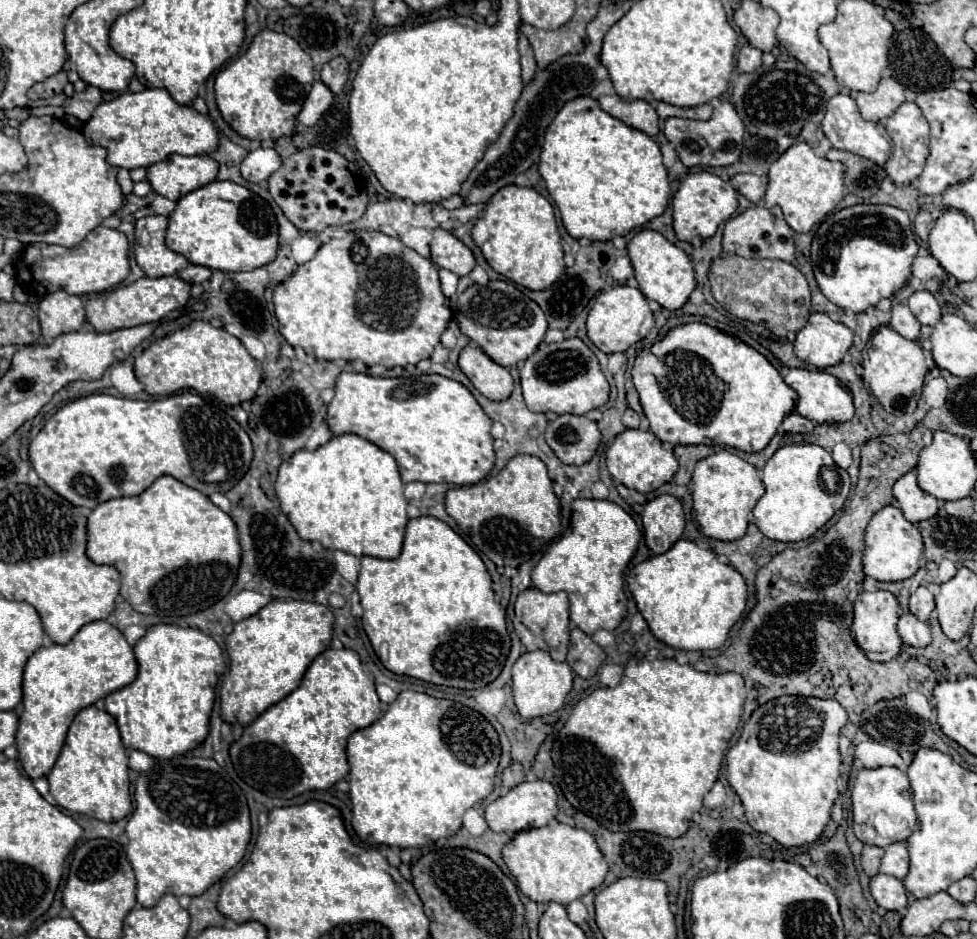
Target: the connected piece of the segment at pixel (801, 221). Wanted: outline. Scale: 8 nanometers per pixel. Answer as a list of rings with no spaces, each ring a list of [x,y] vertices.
[[[798,142],[786,150],[772,166],[768,174],[768,190],[764,206],[780,206],[788,226],[796,232],[810,232],[814,224],[820,224],[828,212],[832,212],[844,198],[844,172],[840,162],[820,158],[806,142]]]

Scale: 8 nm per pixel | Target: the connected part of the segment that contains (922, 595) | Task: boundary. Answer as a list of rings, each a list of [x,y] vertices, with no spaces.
[[[920,586],[916,592],[912,592],[912,596],[910,596],[910,612],[918,620],[928,622],[932,610],[934,610],[934,596],[928,592],[926,586]]]

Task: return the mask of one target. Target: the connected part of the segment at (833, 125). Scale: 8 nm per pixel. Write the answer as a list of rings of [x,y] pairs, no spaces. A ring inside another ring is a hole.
[[[836,94],[834,98],[830,98],[830,102],[826,102],[826,114],[822,120],[822,132],[824,136],[832,142],[834,148],[838,150],[848,150],[852,154],[858,154],[862,158],[868,158],[872,162],[876,162],[878,166],[884,166],[892,154],[892,146],[890,140],[884,132],[884,128],[878,122],[868,122],[860,116],[858,106],[854,102],[854,98],[850,94]]]

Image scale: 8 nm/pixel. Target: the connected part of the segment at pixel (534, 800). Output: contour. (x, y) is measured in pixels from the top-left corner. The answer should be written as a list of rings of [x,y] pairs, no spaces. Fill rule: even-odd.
[[[534,780],[534,782],[522,782],[522,784],[514,786],[506,796],[490,802],[486,806],[484,818],[486,818],[490,830],[516,834],[516,832],[522,832],[526,828],[546,826],[556,816],[556,812],[558,812],[558,804],[556,804],[554,786],[546,780]]]

